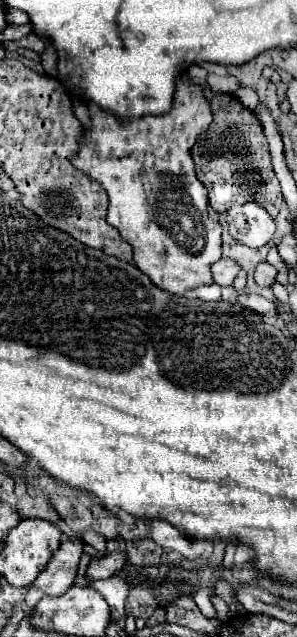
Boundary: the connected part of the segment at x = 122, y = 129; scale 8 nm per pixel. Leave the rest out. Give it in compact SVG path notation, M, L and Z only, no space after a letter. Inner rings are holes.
M180 77L176 83L174 105L166 115L144 115L134 121L118 121L112 113L102 111L94 103L90 107L92 127L80 141L80 151L72 159L74 167L92 177L108 193L108 223L120 231L120 235L134 247L134 261L142 273L146 273L160 289L184 295L190 289L212 283L212 263L222 257L222 225L218 213L208 203L208 193L198 181L190 149L196 137L212 123L210 105L202 95L202 89Z

